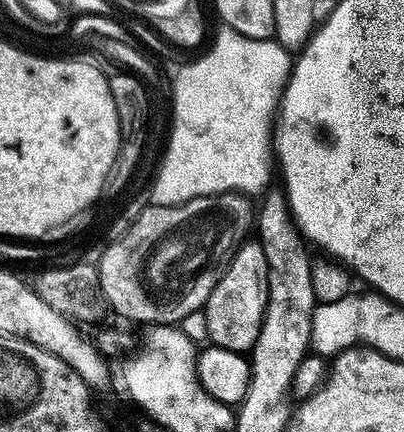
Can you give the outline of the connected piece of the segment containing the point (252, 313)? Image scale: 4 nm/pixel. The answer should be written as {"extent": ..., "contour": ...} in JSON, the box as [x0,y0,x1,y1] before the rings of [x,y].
{"extent":[204,239,268,354],"contour":[[[247,239],[234,253],[226,272],[214,284],[210,297],[204,302],[206,333],[211,346],[245,354],[253,350],[262,330],[262,320],[268,303],[268,259],[264,259],[262,245],[257,239]]]}

